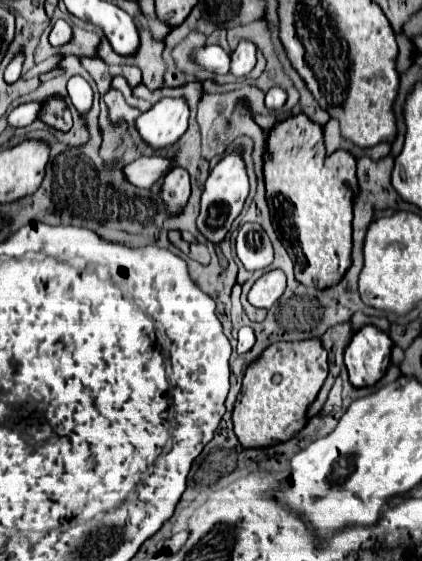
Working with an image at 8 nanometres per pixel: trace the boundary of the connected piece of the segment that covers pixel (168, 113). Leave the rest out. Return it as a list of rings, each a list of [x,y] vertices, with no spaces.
[[[162,98],[134,122],[140,138],[160,150],[172,146],[188,130],[188,106],[182,98]]]

